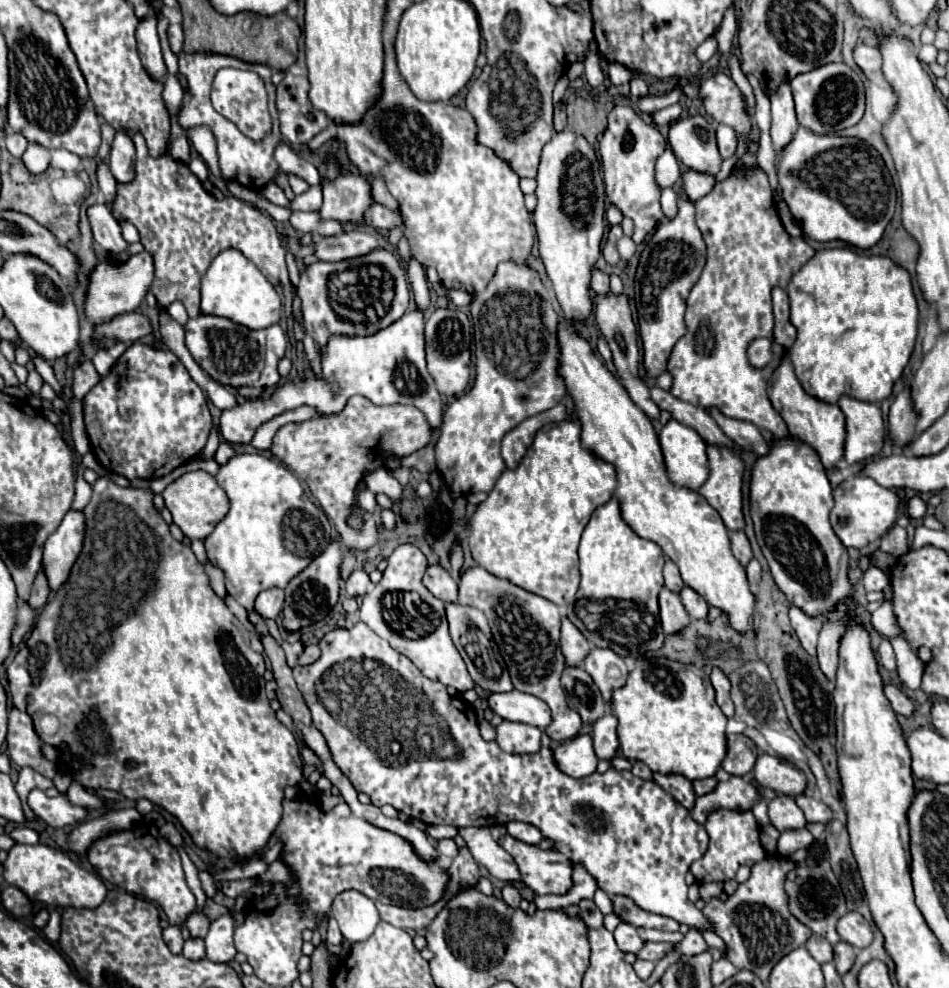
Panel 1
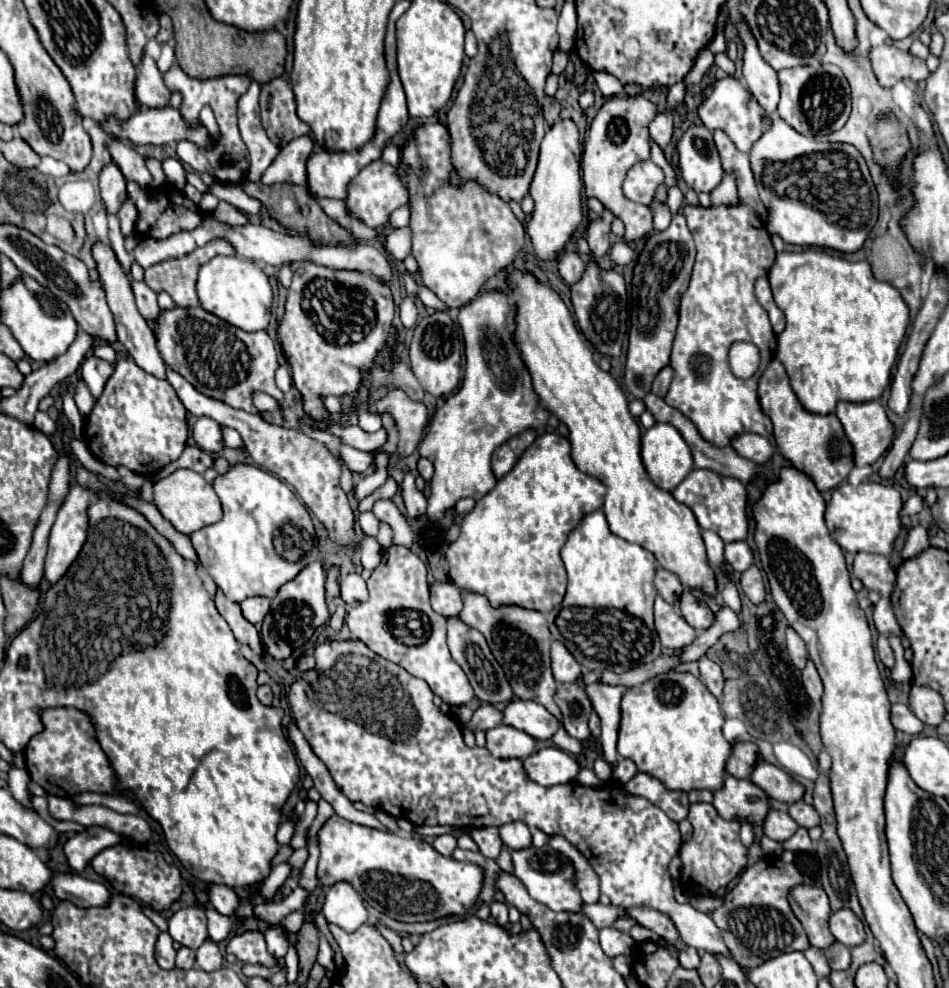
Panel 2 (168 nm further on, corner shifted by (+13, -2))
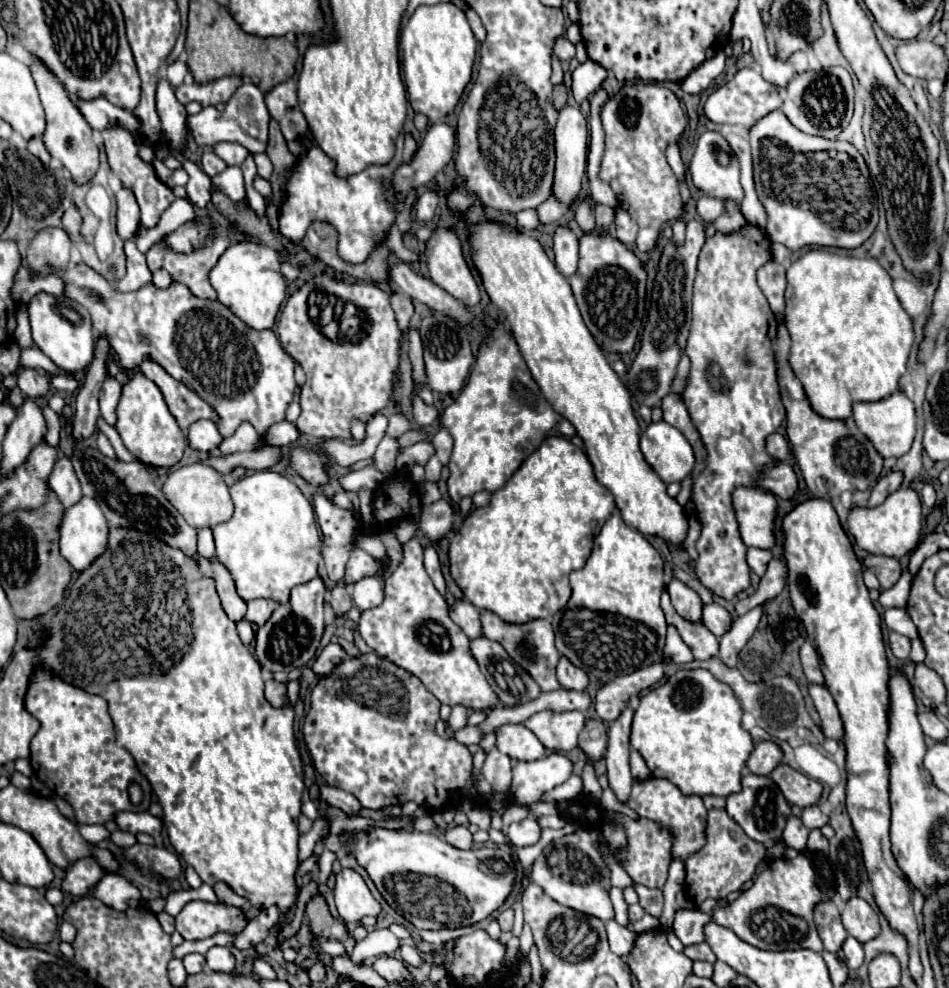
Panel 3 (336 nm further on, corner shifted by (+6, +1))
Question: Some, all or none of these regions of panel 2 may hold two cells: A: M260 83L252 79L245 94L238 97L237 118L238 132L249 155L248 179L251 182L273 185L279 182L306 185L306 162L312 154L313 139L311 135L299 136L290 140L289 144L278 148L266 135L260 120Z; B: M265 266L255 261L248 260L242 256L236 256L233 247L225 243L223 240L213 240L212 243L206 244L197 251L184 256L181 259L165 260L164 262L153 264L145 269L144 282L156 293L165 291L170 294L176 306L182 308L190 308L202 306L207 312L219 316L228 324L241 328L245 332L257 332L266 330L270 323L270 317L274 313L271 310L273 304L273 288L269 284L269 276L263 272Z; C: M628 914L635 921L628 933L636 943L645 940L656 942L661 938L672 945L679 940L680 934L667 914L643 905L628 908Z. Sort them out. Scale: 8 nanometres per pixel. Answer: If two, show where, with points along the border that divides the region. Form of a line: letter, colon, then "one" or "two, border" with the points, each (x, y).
A: two, border (280, 148), (260, 175), (260, 182)
B: two, border (235, 255), (214, 255), (198, 270), (195, 288), (200, 304)
C: two, border (635, 923), (643, 925), (659, 937)

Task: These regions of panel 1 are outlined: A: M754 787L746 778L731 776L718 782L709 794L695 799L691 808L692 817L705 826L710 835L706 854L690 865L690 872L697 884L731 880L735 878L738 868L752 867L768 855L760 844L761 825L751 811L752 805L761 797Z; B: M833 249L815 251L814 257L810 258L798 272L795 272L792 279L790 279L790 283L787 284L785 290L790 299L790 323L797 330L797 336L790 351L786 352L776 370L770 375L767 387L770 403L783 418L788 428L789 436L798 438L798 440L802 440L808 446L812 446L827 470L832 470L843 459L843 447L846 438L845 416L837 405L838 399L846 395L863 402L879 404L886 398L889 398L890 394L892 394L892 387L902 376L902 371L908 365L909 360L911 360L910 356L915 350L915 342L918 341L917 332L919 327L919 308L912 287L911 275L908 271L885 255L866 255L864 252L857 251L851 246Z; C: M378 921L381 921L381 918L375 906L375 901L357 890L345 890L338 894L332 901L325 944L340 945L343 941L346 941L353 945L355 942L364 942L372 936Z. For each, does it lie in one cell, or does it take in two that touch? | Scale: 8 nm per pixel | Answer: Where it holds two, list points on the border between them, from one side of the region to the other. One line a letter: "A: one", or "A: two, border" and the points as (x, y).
A: two, border (750, 810), (714, 809), (702, 824)
B: two, border (786, 353), (801, 387), (807, 393), (819, 399), (836, 404)
C: two, border (331, 914), (337, 923), (343, 940)

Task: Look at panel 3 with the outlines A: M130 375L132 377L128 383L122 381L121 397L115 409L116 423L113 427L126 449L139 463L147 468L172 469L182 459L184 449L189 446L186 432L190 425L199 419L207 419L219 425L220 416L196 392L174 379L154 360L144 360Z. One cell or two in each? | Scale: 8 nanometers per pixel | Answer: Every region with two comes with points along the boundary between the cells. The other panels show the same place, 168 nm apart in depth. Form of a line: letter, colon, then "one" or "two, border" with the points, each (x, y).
A: two, border (137, 369), (159, 388), (169, 412), (185, 433)

